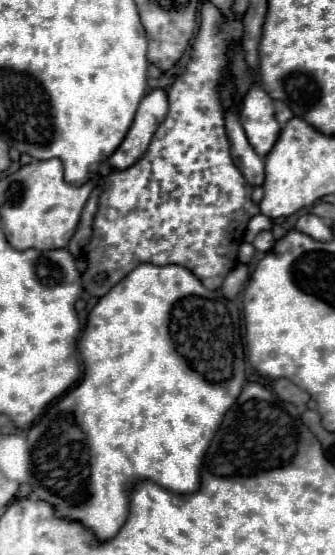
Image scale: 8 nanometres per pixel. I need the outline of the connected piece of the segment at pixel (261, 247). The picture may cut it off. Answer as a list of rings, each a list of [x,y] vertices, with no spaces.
[[[262,230],[256,238],[254,238],[254,248],[258,250],[258,252],[268,252],[270,248],[272,248],[272,244],[274,244],[274,236],[272,236],[272,232],[270,230]]]

